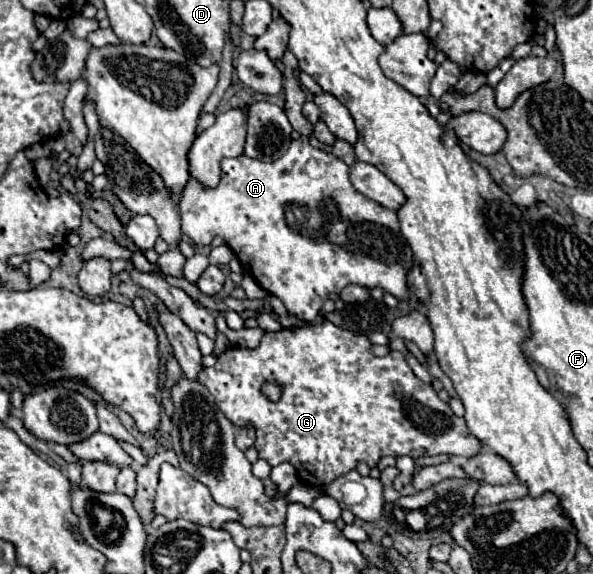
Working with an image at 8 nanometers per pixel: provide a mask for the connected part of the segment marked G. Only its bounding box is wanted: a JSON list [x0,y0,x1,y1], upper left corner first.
[199,320,481,488]

